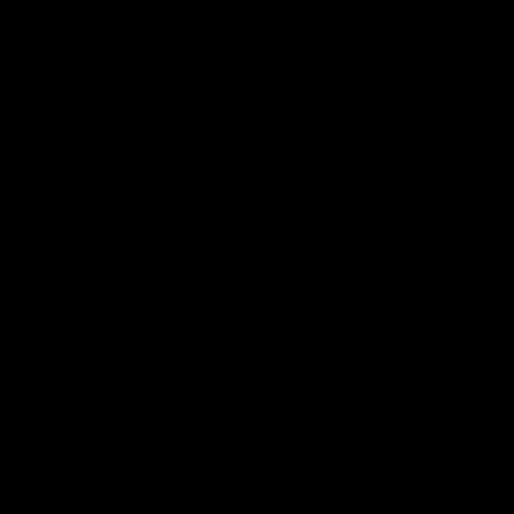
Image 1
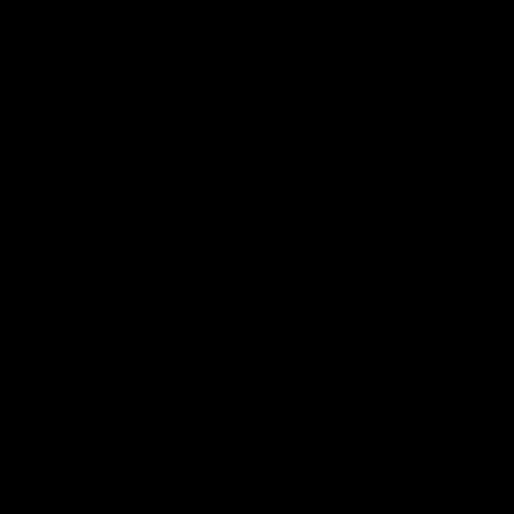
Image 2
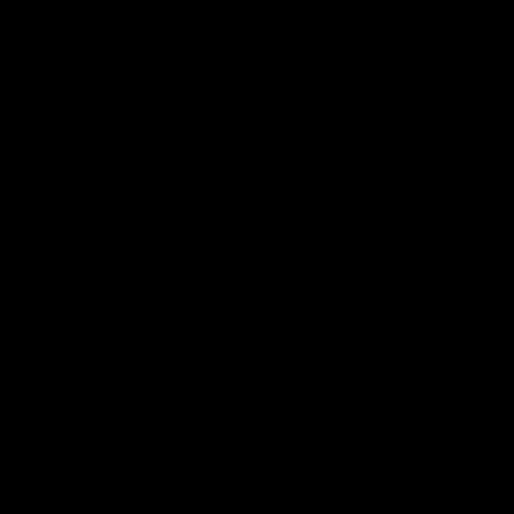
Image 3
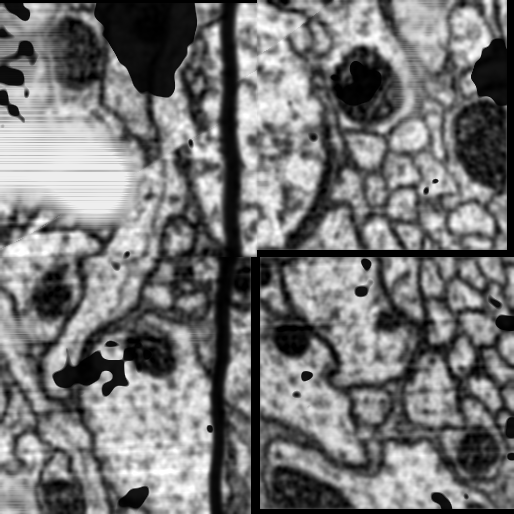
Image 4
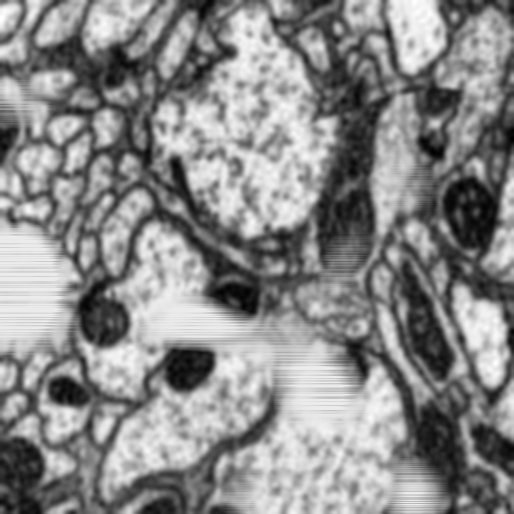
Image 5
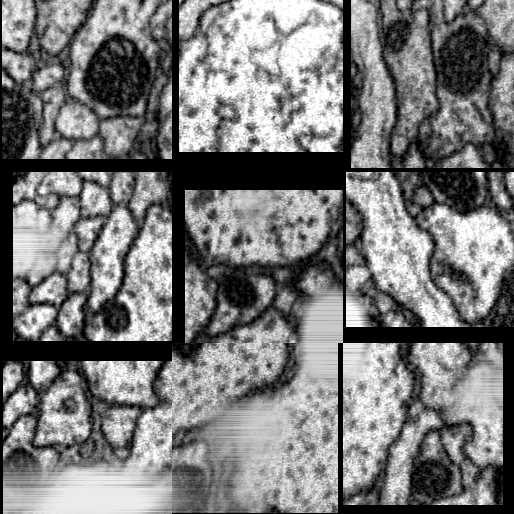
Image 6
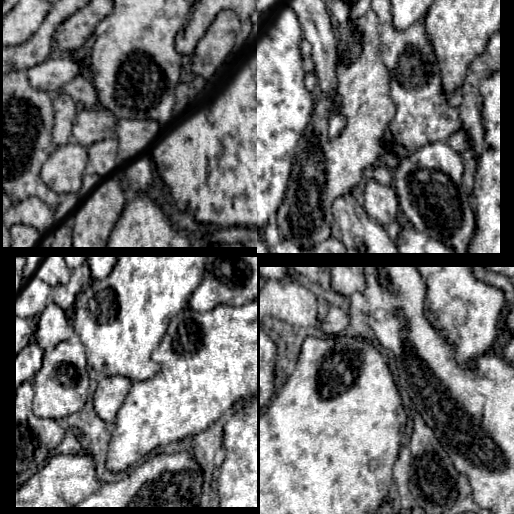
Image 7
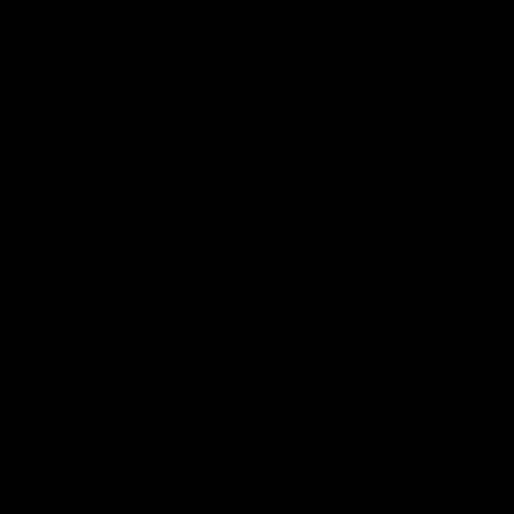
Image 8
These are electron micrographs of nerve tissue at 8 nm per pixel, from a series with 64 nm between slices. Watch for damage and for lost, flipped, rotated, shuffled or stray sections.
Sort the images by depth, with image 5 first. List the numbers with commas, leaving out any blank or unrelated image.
5, 7, 6, 4

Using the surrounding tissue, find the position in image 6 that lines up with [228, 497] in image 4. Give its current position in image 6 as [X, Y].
[245, 488]

